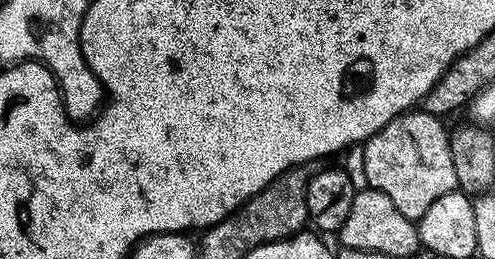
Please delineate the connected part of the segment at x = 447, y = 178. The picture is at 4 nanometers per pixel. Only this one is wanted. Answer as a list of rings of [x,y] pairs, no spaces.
[[[424,110],[403,112],[392,118],[375,136],[362,144],[364,169],[369,187],[392,198],[404,218],[417,221],[444,194],[458,188],[456,166],[452,166],[450,132],[443,121]]]

